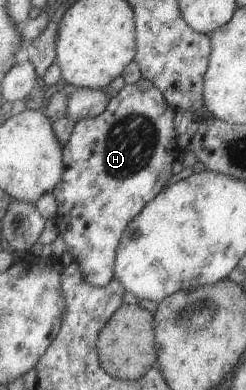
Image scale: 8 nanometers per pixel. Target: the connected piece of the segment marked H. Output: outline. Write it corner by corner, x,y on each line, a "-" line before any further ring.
140,78
139,81
132,83
132,85
124,85
114,97
109,99
104,112
101,112
97,117
85,118
76,122
72,127
68,142
61,147
61,177
58,183
56,183
56,186
51,190
51,194
58,206
53,221
58,230
57,237
64,242
65,250
70,254
72,263
77,266
79,273
81,274
81,279
88,286
100,288
107,285
113,279
115,254
124,229
127,227
127,224
140,213
144,208
144,205
161,191
163,183
172,177
172,174
170,173
172,163
179,159
181,155
178,151
176,133
173,129
174,115
175,111
165,103
160,91
156,90
156,87
153,87
152,83

